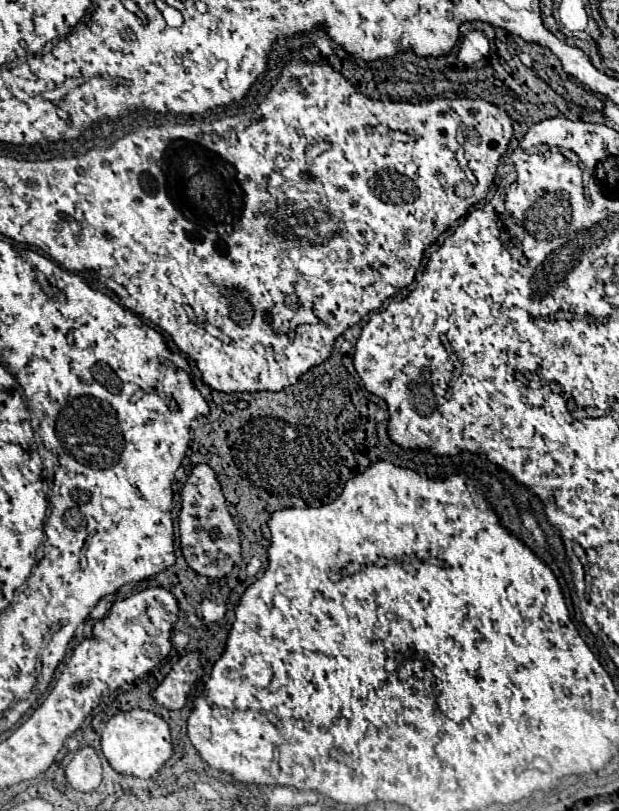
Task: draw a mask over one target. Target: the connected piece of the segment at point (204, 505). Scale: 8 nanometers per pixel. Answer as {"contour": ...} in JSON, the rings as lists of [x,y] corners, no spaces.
{"contour":[[[206,464],[192,468],[188,482],[182,488],[182,510],[178,514],[180,522],[180,546],[188,566],[206,578],[224,578],[242,560],[240,530],[234,524],[230,512],[226,510],[226,498],[220,484]]]}

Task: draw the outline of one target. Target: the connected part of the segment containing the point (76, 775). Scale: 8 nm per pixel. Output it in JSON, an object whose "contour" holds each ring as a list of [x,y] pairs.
{"contour":[[[84,746],[76,752],[76,756],[66,766],[66,780],[82,792],[98,788],[102,782],[102,764],[98,752],[92,746]]]}

